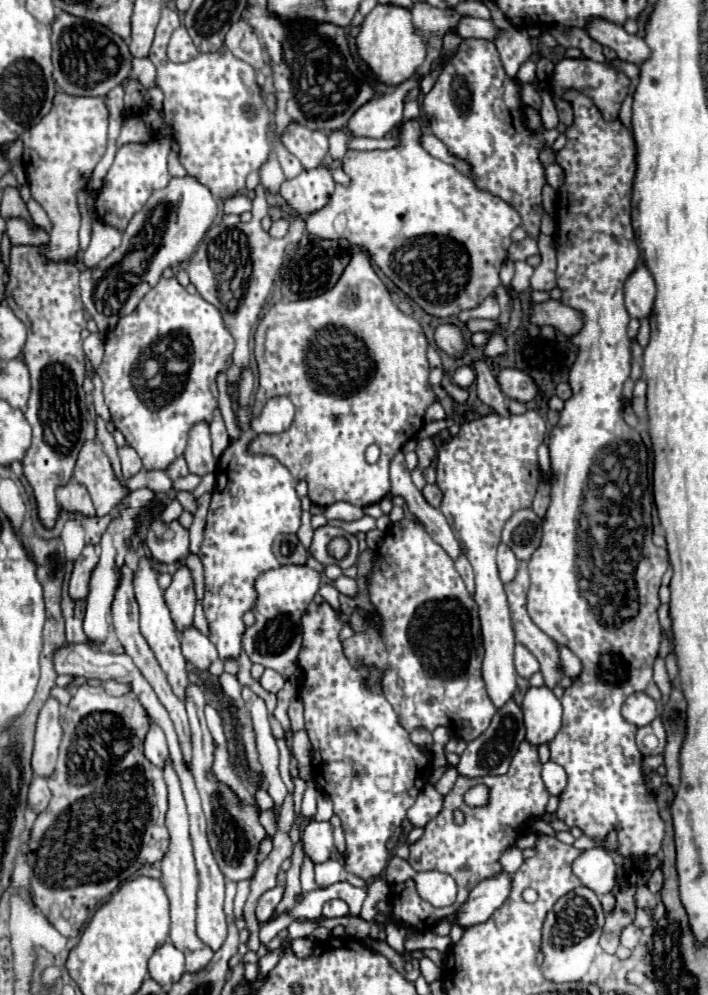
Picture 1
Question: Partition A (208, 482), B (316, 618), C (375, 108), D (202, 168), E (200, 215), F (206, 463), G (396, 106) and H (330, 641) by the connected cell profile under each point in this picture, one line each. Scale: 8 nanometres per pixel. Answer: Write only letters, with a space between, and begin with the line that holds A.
A
B H
C G
D
E
F

